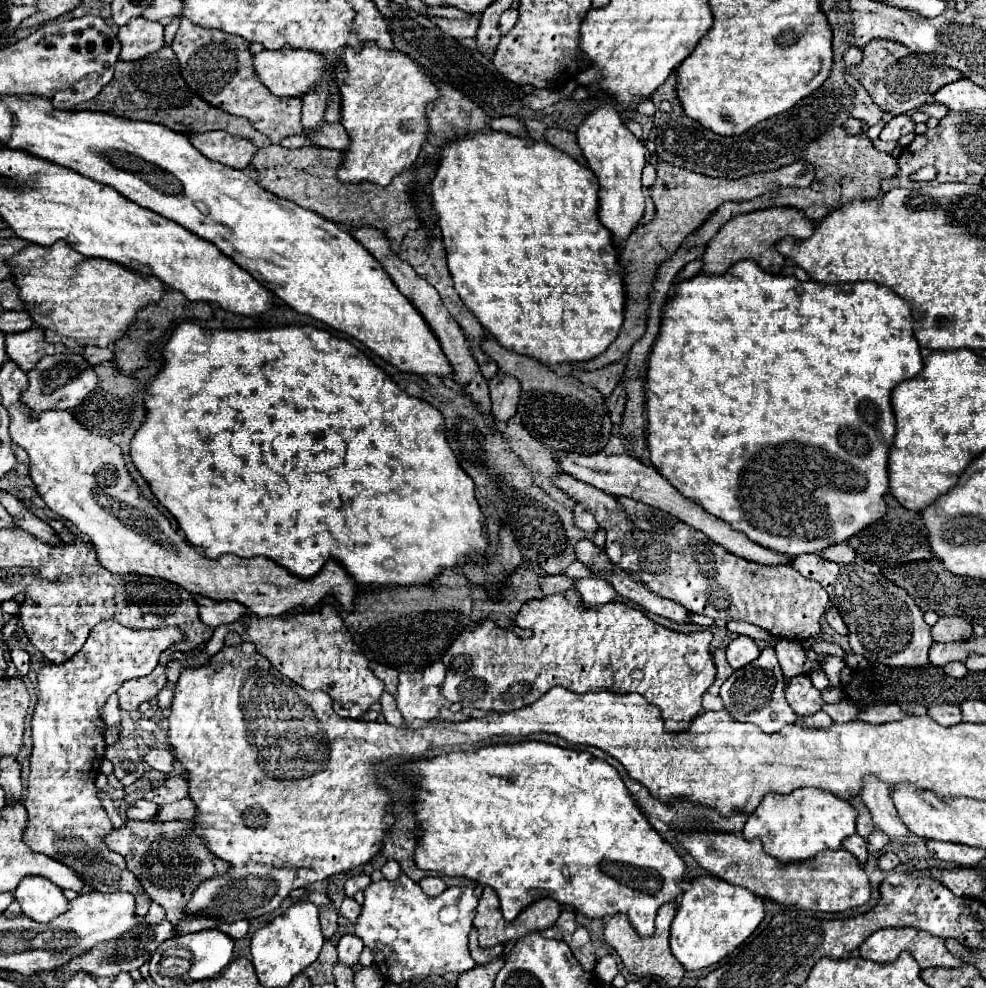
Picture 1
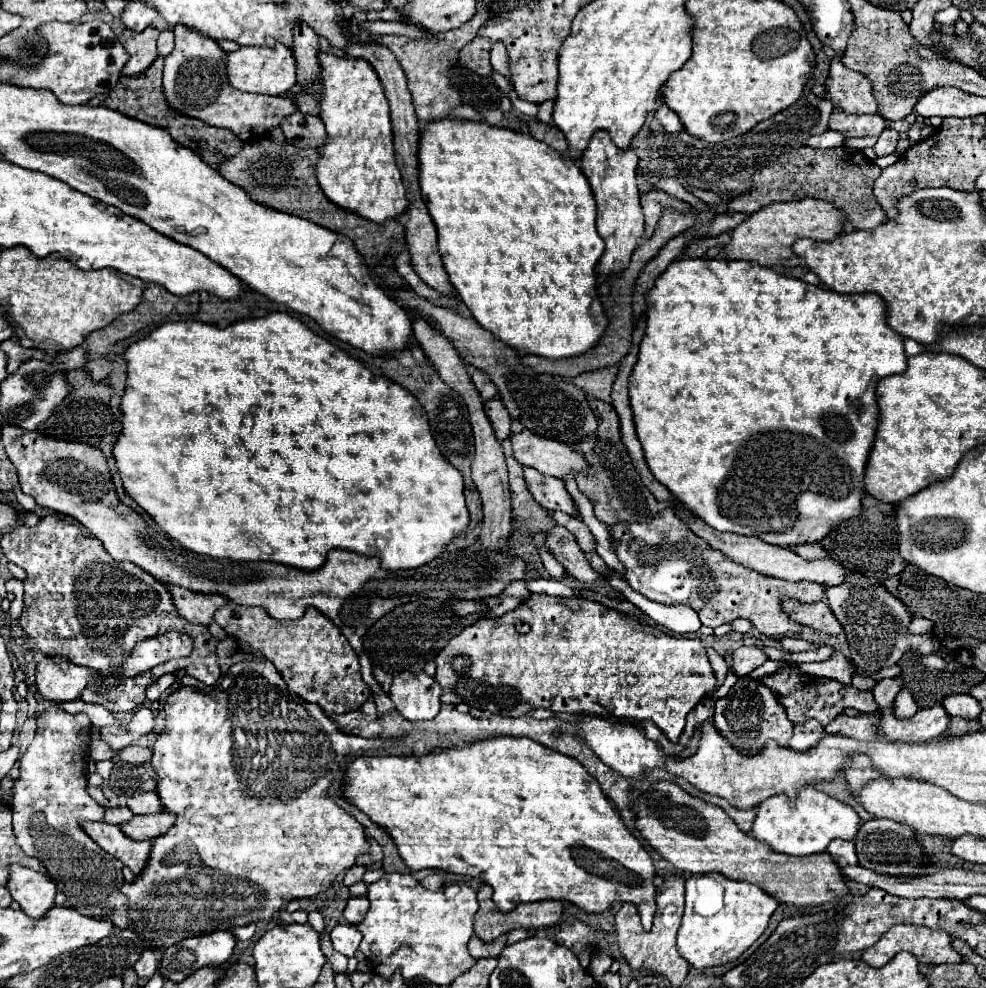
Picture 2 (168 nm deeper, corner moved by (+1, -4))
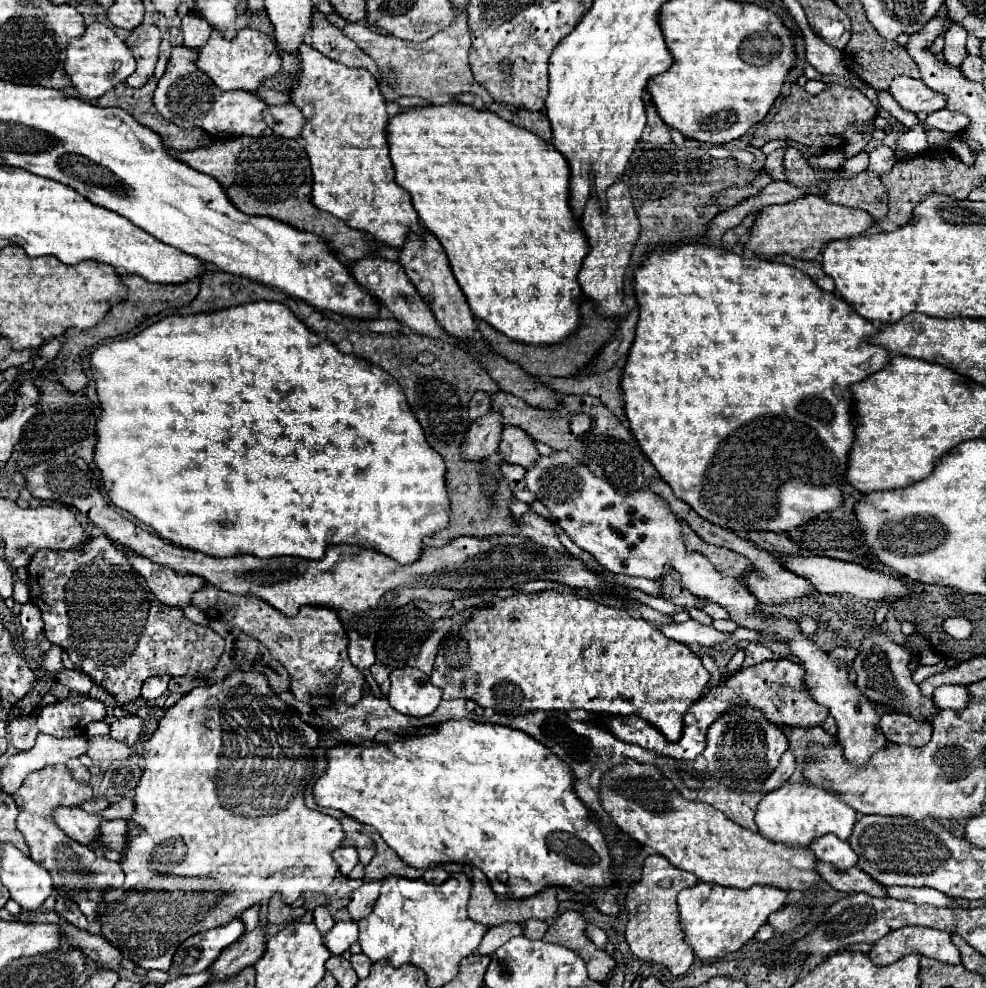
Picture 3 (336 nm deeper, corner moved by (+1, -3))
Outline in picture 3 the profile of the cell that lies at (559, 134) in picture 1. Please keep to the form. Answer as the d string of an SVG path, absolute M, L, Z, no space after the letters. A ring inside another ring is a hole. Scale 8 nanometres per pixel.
M518 109L518 125L532 131L534 135L542 137L544 141L552 139L552 127L548 123L548 117L544 113L532 113L526 109Z

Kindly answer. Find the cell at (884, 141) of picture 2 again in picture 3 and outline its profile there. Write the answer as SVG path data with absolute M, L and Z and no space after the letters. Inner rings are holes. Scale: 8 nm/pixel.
M878 145L874 151L870 151L870 165L868 165L868 169L874 171L876 175L888 173L894 163L896 163L894 151L888 145Z

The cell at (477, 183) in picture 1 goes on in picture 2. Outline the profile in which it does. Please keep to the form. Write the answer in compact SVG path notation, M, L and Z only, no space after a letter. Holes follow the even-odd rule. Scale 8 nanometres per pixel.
M444 118L436 122L428 122L418 138L418 156L420 156L420 194L422 200L426 202L428 214L432 216L436 228L438 228L438 248L442 254L444 268L460 296L460 300L466 304L474 320L492 332L498 340L504 344L518 348L528 354L544 356L550 360L558 358L570 358L578 356L592 346L598 344L604 328L606 328L606 316L602 310L602 304L598 300L594 282L596 282L596 264L604 252L604 240L596 232L596 204L594 196L590 192L588 180L582 176L580 166L566 154L556 152L548 144L532 138L530 134L514 132L510 128L500 128L500 126L490 126L490 124L480 124L472 120L456 120L456 118Z

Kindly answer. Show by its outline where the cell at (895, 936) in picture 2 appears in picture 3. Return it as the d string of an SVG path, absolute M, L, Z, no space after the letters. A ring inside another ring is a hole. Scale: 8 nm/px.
M910 925L884 935L872 945L868 957L874 965L890 965L908 953L918 953L956 965L960 963L960 951L954 947L950 937L952 935L948 931Z

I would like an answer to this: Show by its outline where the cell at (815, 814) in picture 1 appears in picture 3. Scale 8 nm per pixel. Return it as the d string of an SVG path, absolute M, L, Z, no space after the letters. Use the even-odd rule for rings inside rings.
M784 783L780 789L770 791L760 801L760 807L756 811L756 825L760 835L764 835L768 841L792 847L810 847L814 839L828 833L834 833L846 841L852 835L854 823L856 811L850 805L840 801L834 793L802 783Z

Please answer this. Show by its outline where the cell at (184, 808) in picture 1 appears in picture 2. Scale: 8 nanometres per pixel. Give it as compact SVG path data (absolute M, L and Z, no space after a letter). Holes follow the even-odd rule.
M160 812L160 814L148 814L148 816L134 816L130 822L120 824L120 830L132 840L146 840L168 832L170 824L172 824L172 816L168 816L166 812Z

